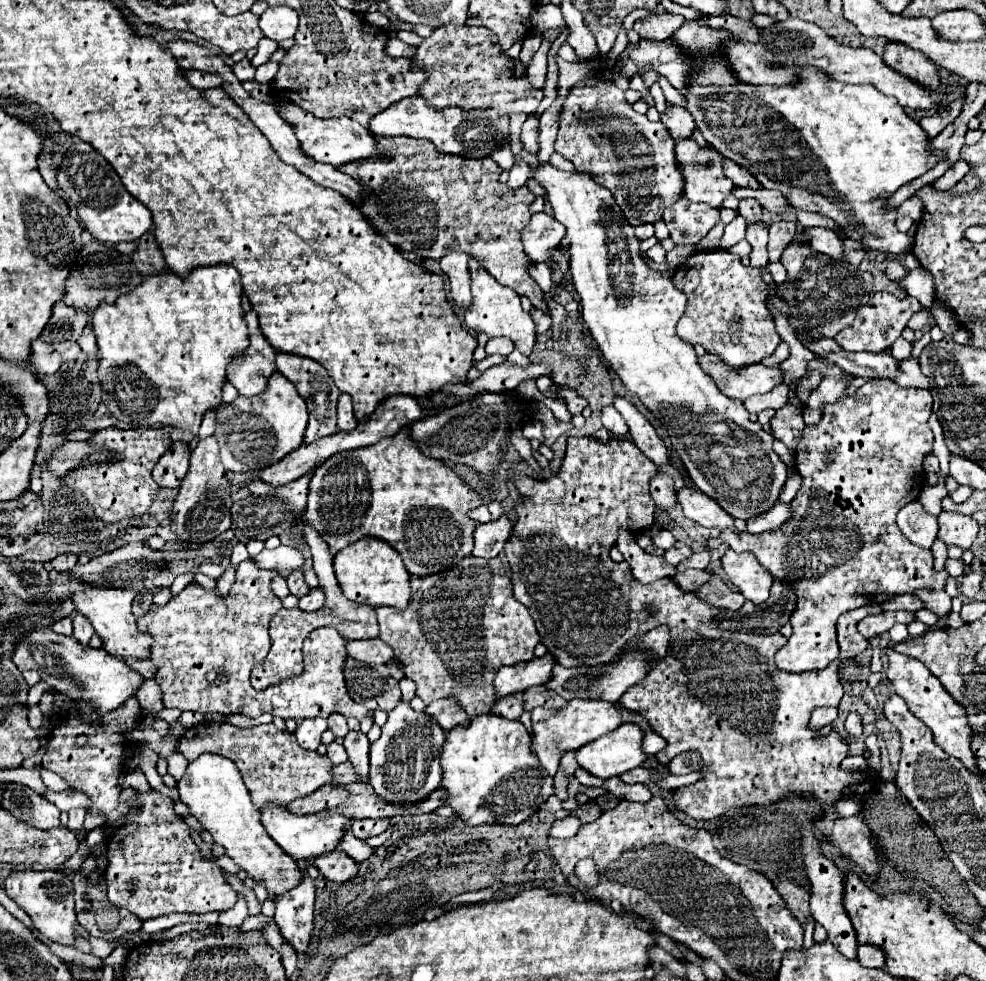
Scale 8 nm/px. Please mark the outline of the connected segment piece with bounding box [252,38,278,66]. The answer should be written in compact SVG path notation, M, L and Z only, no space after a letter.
M264 38L264 40L258 44L258 52L256 52L256 56L252 58L252 64L254 64L254 66L260 66L260 64L268 62L270 56L272 56L276 50L278 50L278 44L276 44L274 40Z

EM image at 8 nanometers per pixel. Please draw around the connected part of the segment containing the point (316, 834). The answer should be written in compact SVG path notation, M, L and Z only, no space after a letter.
M270 804L260 810L262 812L262 826L270 834L278 846L282 846L284 852L288 852L294 860L312 860L320 854L332 852L338 846L338 840L342 838L344 830L348 828L348 818L342 814L310 814L310 816L298 816L288 812L284 806Z

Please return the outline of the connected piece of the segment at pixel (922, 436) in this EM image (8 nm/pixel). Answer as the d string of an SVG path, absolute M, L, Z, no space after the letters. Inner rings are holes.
M868 380L854 396L842 398L838 404L826 404L820 422L804 428L802 440L796 448L796 470L802 476L802 486L790 502L792 516L782 528L762 534L736 534L726 528L718 538L708 538L710 548L728 544L734 552L752 552L758 562L768 568L774 580L782 580L794 588L798 596L796 608L790 616L794 632L788 638L788 644L774 656L780 670L810 672L826 668L838 656L838 616L864 604L882 604L896 594L914 594L938 618L952 612L950 596L944 590L948 572L940 570L936 574L932 568L932 552L906 540L896 524L898 510L910 500L916 500L926 482L922 460L932 450L934 440L932 430L926 426L930 414L932 394L928 390L900 388L892 380Z

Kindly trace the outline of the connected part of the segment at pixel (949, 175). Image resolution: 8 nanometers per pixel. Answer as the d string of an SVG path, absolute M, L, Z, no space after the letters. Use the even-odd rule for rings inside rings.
M958 160L942 178L938 178L936 182L934 182L934 186L938 186L938 188L944 188L944 190L948 190L948 188L954 188L966 174L970 172L970 168L968 168L968 164L966 162L962 162L962 160Z

